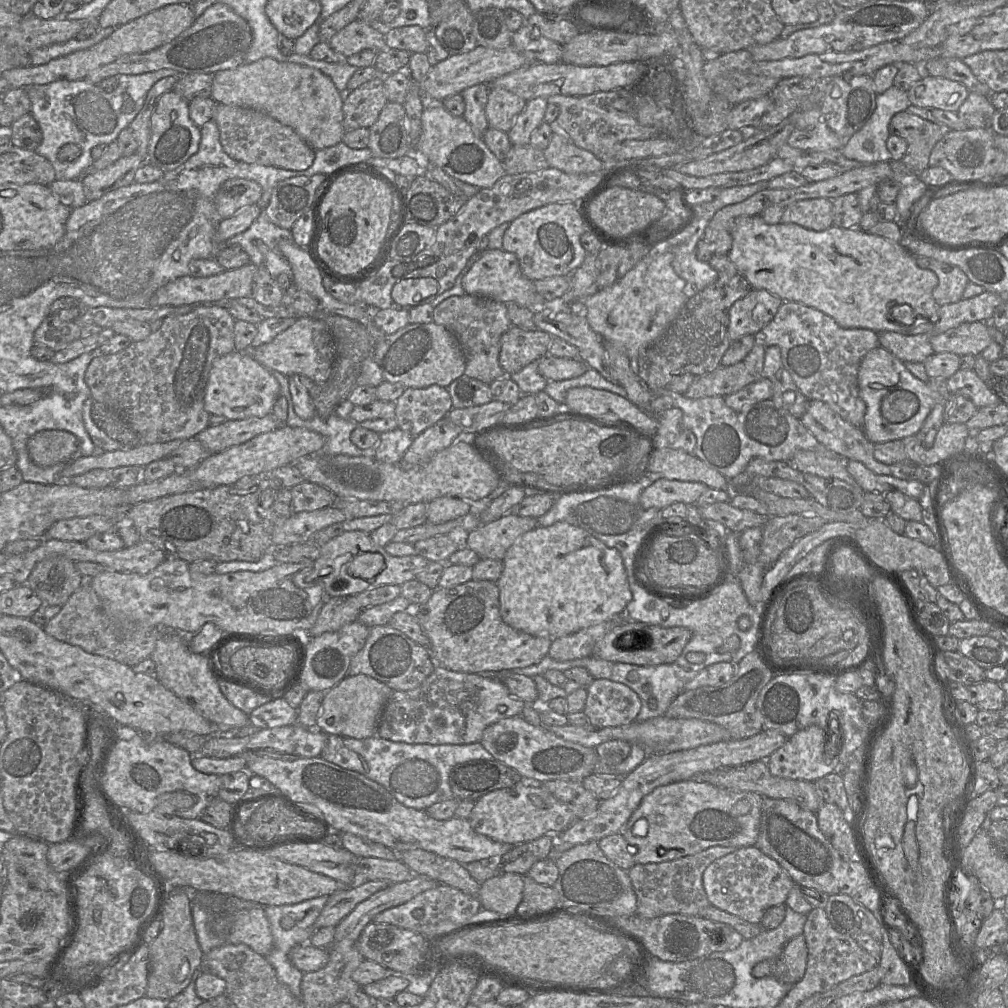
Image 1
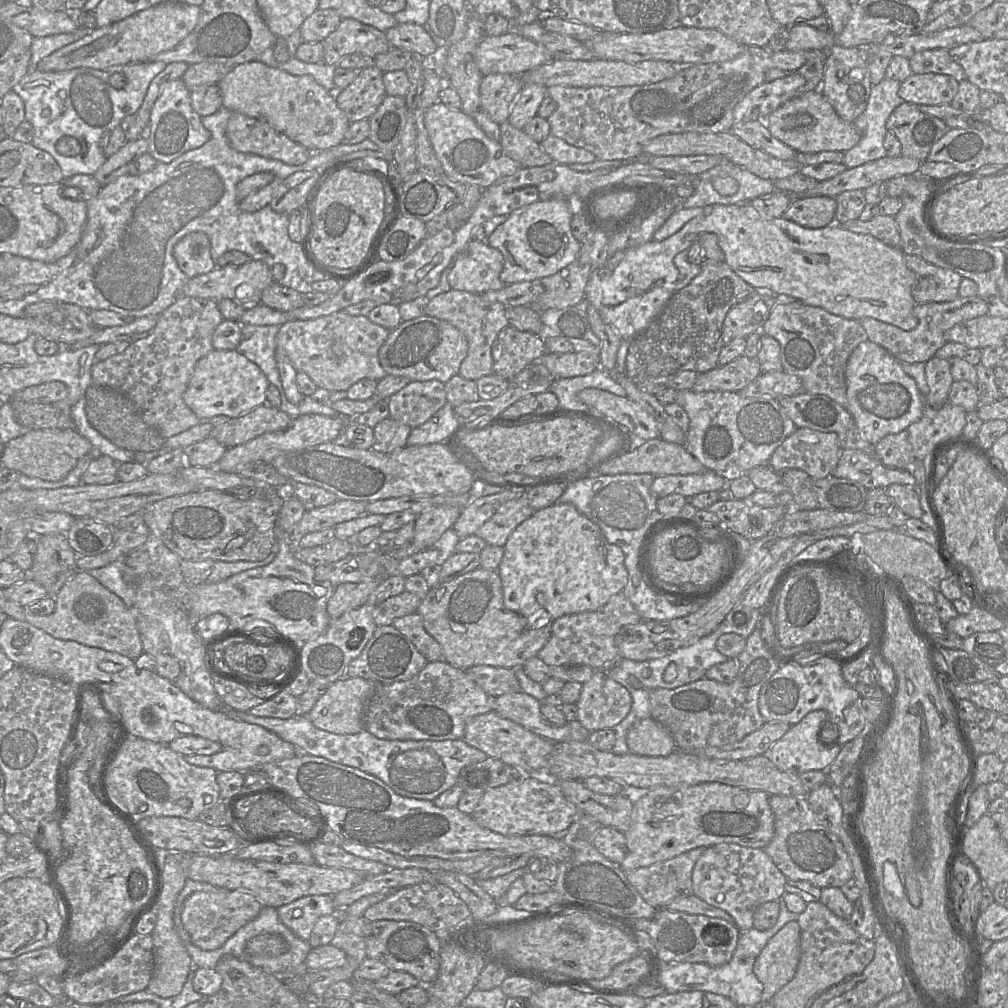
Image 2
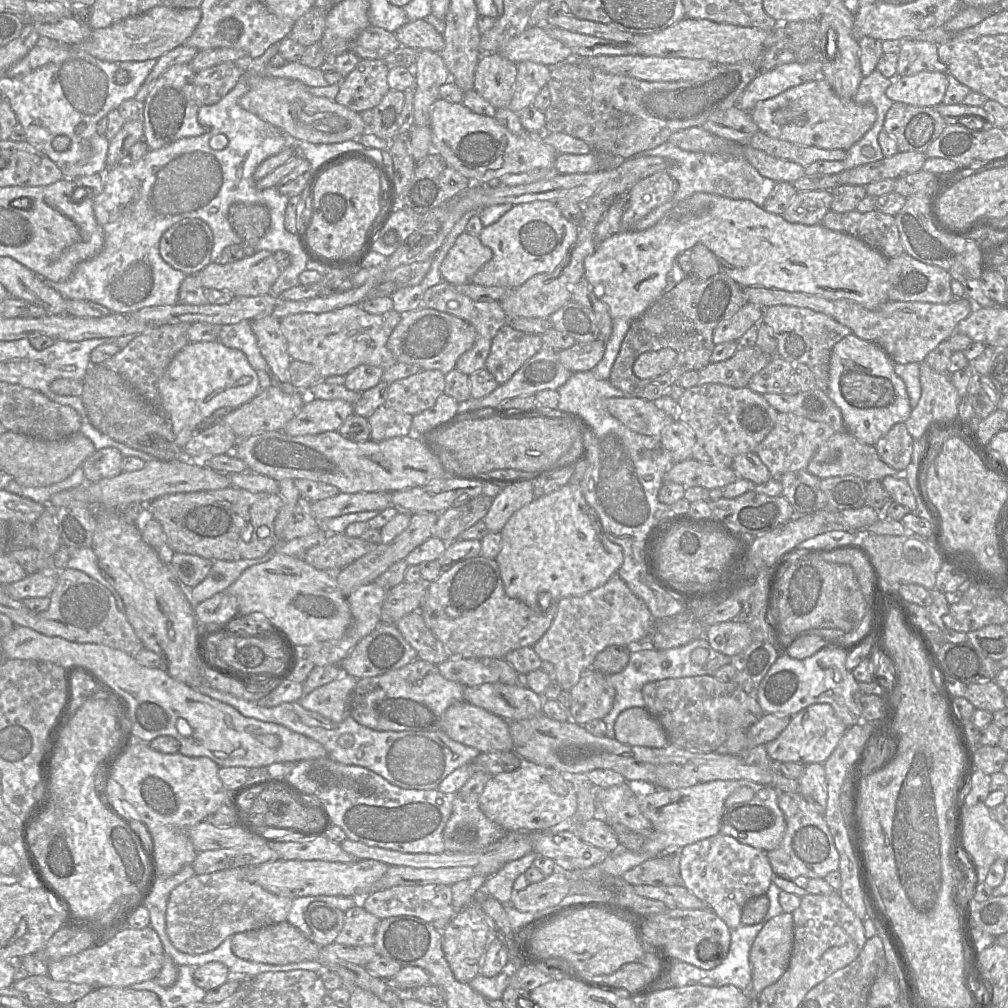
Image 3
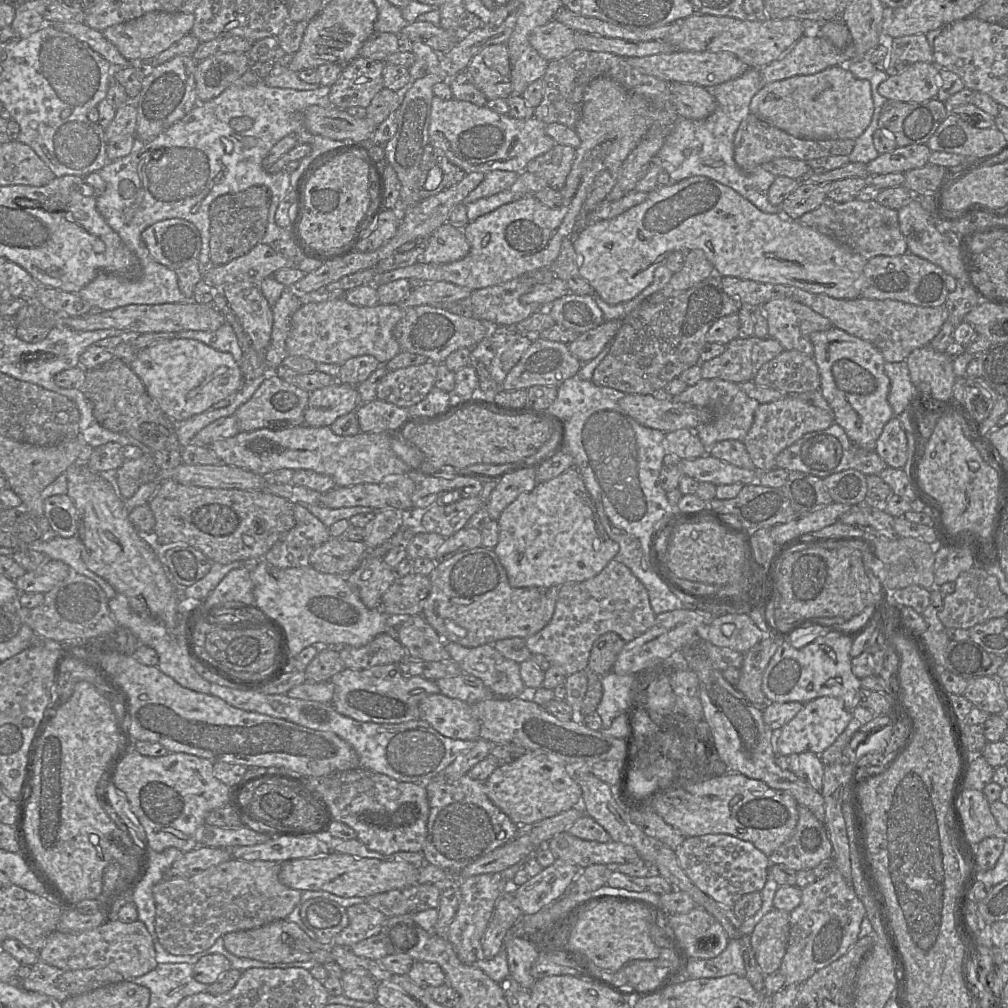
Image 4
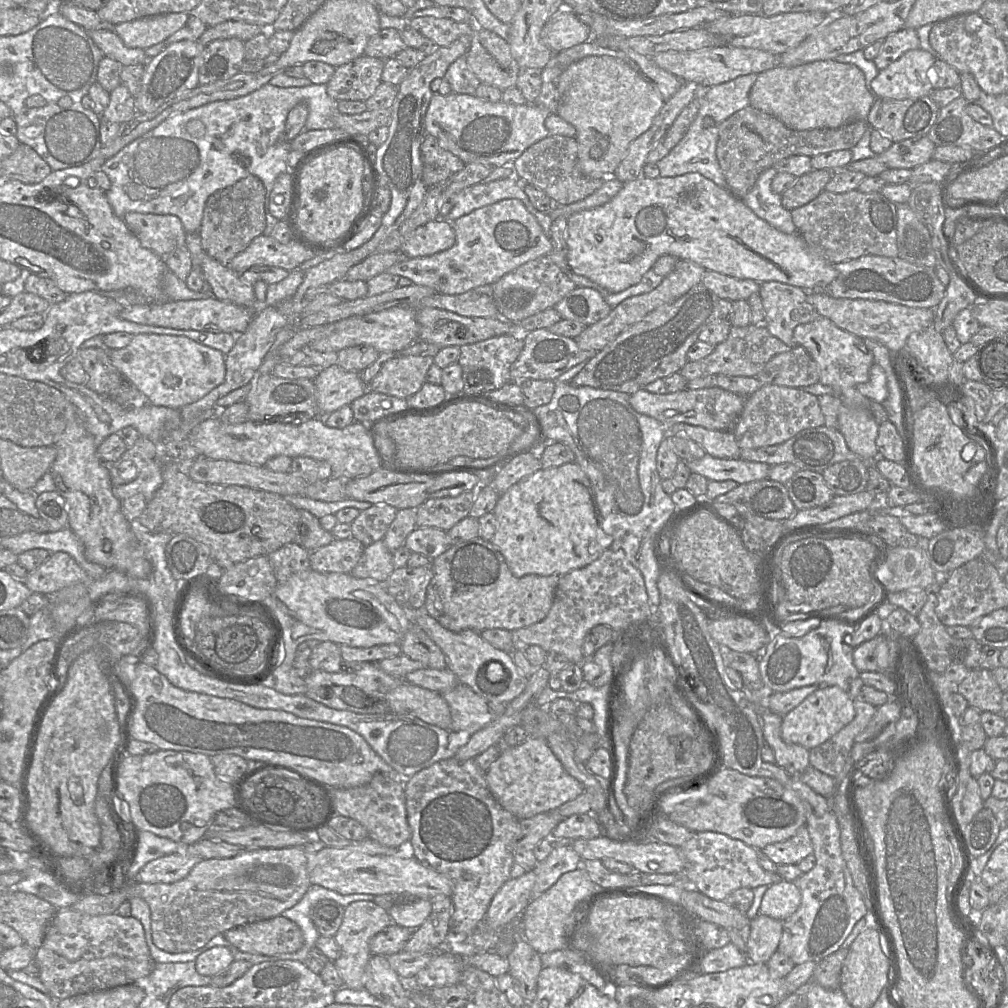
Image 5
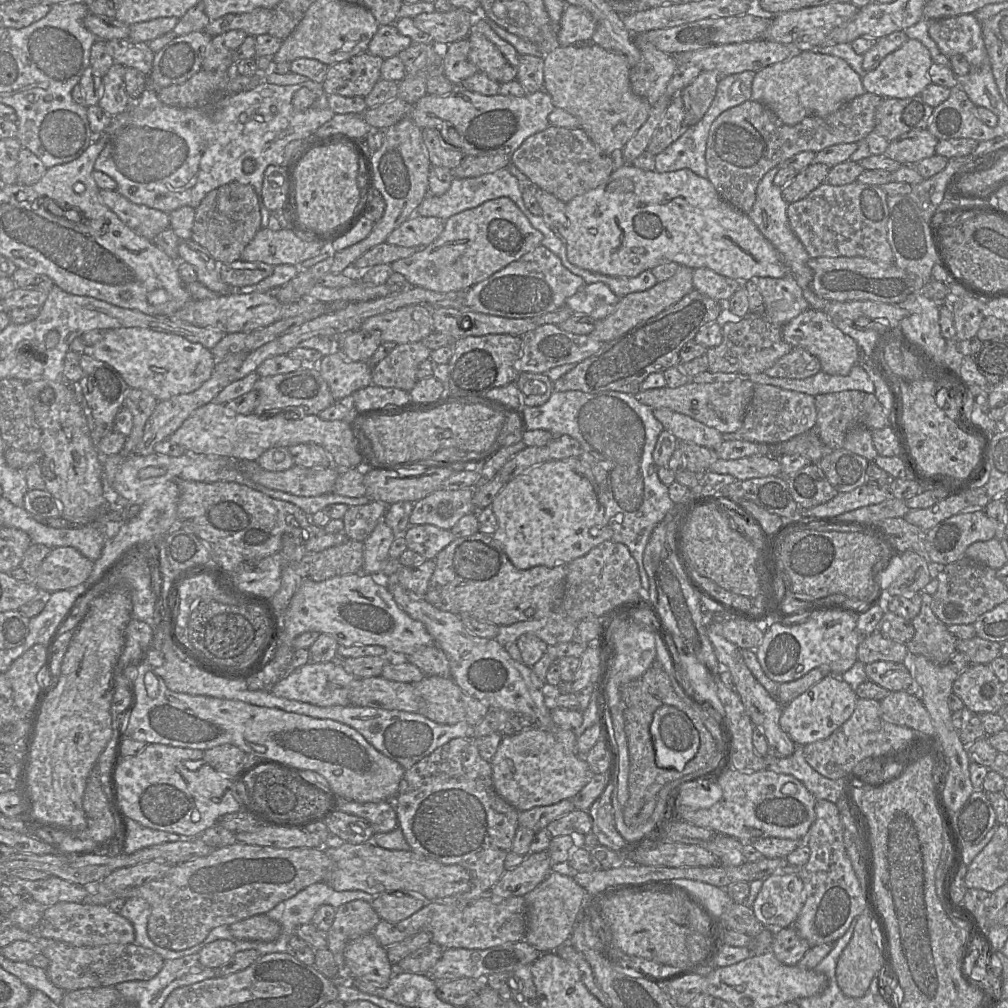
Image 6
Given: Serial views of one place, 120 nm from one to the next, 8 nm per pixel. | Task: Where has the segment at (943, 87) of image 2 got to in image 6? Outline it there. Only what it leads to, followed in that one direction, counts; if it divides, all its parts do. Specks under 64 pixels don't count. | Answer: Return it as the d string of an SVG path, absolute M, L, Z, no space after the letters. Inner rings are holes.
M908 39L896 51L888 54L879 66L862 77L862 84L866 92L883 98L905 99L920 95L931 83L929 69L933 64L929 50L916 39Z

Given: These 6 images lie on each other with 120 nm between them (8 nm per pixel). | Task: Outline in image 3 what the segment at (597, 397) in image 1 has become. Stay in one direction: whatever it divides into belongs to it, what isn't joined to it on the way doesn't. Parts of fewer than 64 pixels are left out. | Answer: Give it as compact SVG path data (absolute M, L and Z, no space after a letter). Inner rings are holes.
M638 397L606 398L605 407L629 429L643 435L660 437L662 429L673 421L656 402Z

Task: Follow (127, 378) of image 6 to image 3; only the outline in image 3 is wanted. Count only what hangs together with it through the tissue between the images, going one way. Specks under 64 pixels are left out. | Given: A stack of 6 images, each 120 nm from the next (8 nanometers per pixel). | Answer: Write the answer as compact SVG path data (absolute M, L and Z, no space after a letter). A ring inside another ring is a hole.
M218 341L190 342L171 361L158 383L161 410L172 426L175 443L184 450L199 425L217 409L236 409L256 395L259 379L243 352Z

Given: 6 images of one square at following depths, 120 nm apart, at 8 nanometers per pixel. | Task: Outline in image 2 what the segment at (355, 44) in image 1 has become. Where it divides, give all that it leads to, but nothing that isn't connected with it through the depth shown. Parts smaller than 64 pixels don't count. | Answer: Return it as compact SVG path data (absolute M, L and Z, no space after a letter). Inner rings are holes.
M352 18L342 19L339 26L321 43L324 47L323 63L334 66L337 66L343 57L350 54L361 54L369 61L372 61L377 55L385 53L392 48L386 33Z

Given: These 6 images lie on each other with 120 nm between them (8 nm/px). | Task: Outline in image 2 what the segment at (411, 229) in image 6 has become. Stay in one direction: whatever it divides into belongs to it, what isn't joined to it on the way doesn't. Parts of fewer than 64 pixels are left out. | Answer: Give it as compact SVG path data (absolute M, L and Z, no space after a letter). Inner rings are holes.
M471 239L449 265L448 283L452 289L483 294L500 290L505 283L500 280L503 254L485 241Z

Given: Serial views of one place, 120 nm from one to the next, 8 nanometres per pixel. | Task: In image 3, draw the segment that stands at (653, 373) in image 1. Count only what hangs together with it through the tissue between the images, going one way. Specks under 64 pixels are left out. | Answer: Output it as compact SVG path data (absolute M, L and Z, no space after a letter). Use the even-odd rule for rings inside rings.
M719 272L708 279L697 279L687 276L673 289L665 292L654 302L643 314L630 322L629 329L622 341L619 353L612 366L608 381L616 388L626 392L632 397L642 398L656 402L665 391L675 383L676 379L683 373L691 370L699 371L710 362L710 356L715 347L713 333L720 322L731 317L740 308L748 303L748 298L743 287L726 274ZM670 348L677 353L674 365L665 373L646 379L638 378L633 372L636 359L645 352L659 351Z

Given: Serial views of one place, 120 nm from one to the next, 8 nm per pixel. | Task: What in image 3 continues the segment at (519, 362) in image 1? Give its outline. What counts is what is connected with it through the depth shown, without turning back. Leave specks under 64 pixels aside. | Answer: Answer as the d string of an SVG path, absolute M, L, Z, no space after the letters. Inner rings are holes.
M507 323L492 340L485 369L502 385L544 347L541 335L518 331Z

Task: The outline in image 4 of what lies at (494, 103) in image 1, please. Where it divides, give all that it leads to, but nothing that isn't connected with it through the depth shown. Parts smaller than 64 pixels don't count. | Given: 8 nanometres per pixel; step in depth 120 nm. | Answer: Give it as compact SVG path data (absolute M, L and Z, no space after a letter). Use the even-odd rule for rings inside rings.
M507 44L487 46L465 70L488 100L507 99L512 92L512 75Z

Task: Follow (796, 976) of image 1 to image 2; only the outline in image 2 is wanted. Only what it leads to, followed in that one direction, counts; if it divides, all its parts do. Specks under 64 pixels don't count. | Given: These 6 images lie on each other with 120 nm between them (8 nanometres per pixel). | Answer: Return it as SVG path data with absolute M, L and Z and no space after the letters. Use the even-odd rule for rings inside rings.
M790 921L767 942L754 961L753 973L763 985L761 1002L772 1001L774 994L793 979L799 958L800 928L797 921Z

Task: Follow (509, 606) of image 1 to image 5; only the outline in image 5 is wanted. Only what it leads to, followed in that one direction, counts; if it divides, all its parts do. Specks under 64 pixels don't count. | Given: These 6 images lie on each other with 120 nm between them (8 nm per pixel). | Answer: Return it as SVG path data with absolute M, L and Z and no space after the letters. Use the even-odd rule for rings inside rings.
M576 462L541 468L521 479L500 495L493 513L497 530L491 542L504 556L511 573L518 578L529 574L563 576L598 559L613 542L613 537L601 527L592 484Z

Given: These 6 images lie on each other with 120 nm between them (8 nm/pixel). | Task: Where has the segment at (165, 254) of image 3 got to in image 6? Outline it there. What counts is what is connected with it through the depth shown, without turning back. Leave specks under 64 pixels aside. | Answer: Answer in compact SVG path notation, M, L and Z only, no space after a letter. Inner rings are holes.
M100 189L100 198L122 222L148 240L153 241L159 233L170 226L168 213L135 204L117 190Z

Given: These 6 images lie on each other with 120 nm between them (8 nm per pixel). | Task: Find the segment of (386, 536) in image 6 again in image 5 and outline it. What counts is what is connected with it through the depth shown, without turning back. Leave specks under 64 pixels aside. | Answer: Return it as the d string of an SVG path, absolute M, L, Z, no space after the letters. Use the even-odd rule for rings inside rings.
M383 540L365 547L363 555L351 571L356 578L369 579L384 584L395 566L390 550Z

